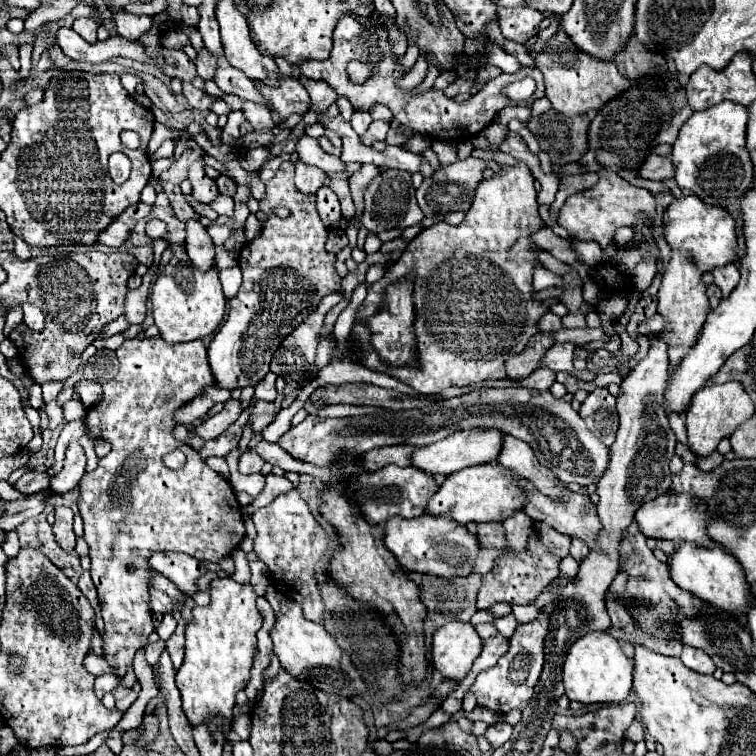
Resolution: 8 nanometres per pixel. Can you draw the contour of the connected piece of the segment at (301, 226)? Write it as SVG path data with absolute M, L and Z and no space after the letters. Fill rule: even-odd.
M283 161L279 171L275 173L273 179L265 183L265 197L259 201L261 213L265 213L265 227L261 235L251 243L245 245L239 253L239 267L243 273L243 285L239 293L229 301L229 317L225 325L215 333L211 345L209 345L209 365L215 375L215 381L219 387L225 389L235 389L235 387L247 387L247 385L257 385L267 373L269 373L269 363L275 353L275 349L283 343L283 339L303 323L305 317L309 317L319 301L341 289L341 277L335 271L335 255L325 249L325 241L329 237L329 229L323 227L323 221L317 213L317 203L315 195L305 195L299 189L295 189L293 183L293 163ZM277 207L285 207L291 211L289 217L279 217L275 213Z

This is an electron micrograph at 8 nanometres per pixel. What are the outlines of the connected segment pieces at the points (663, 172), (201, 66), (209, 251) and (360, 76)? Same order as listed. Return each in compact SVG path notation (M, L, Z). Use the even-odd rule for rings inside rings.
M651 153L647 161L643 163L643 167L639 169L639 175L645 179L653 179L653 181L667 181L675 177L675 165L671 163L669 157Z
M209 51L199 53L195 65L197 65L197 75L199 75L201 79L205 79L205 81L207 81L207 79L213 79L215 69L217 69L217 59L215 59Z
M197 219L185 221L185 229L187 229L185 249L187 249L189 259L193 261L195 267L209 269L213 265L213 257L215 257L215 249L211 247L209 233Z
M351 61L349 67L347 67L347 73L349 73L353 83L365 81L371 75L371 71L375 71L371 65L363 65L363 63L357 63L357 61Z

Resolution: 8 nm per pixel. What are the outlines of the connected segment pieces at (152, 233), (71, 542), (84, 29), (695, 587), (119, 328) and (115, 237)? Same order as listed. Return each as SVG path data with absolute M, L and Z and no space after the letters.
M151 219L149 223L147 223L147 235L151 237L151 239L159 239L159 237L163 237L167 233L167 225L161 221L161 219Z
M55 507L55 523L53 523L53 533L57 543L65 549L71 551L75 549L75 533L73 533L73 511L69 507Z
M81 17L81 19L77 19L77 21L73 23L73 29L75 29L87 43L95 43L95 41L97 41L97 29L99 29L97 21Z
M681 541L673 555L669 555L669 575L681 589L693 593L695 597L727 611L727 613L745 613L751 605L749 585L745 583L743 569L735 557L725 553L721 547L699 547L687 541Z
M121 315L119 319L107 323L107 327L99 333L99 339L107 339L107 337L111 337L111 335L115 335L115 333L123 333L127 327L129 327L129 323L127 323L126 317Z
M137 203L135 207L129 207L123 215L115 217L115 221L107 229L103 229L103 233L99 233L99 243L105 247L113 247L113 249L121 247L125 239L131 235L135 221L141 217L147 217L149 211L151 207L145 203Z

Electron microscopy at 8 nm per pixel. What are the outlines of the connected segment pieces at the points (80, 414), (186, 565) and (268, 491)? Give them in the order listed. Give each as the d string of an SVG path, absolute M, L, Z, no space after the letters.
M70 400L63 407L64 418L67 421L73 421L77 419L84 419L87 410L83 406L80 400Z
M175 551L153 553L149 557L149 565L161 575L165 575L169 581L173 581L181 593L191 593L191 595L197 591L197 579L207 571L191 555Z
M267 475L267 485L265 485L265 489L259 493L259 497L249 505L249 511L247 511L247 515L253 515L257 509L261 509L261 507L267 507L275 497L279 497L279 495L283 495L283 493L289 493L289 491L293 491L295 489L295 485L289 481L289 479L285 479L285 477L279 477L279 475Z

